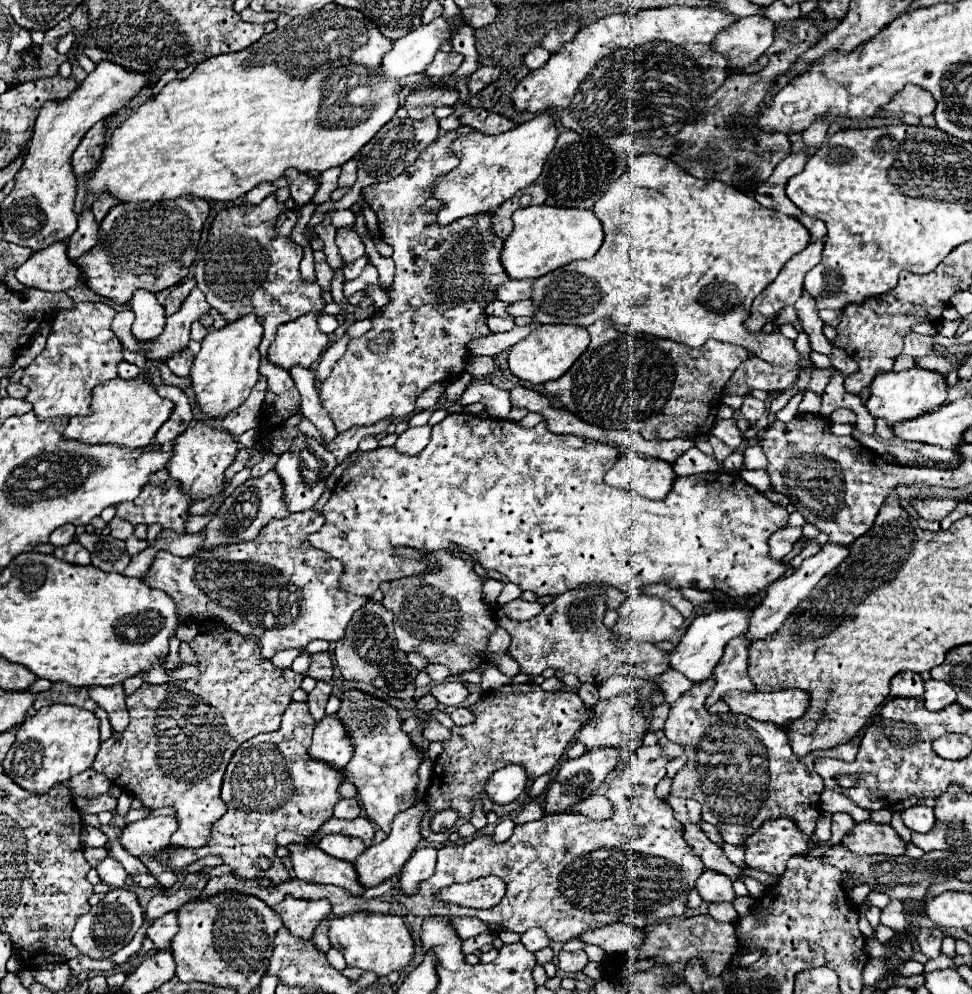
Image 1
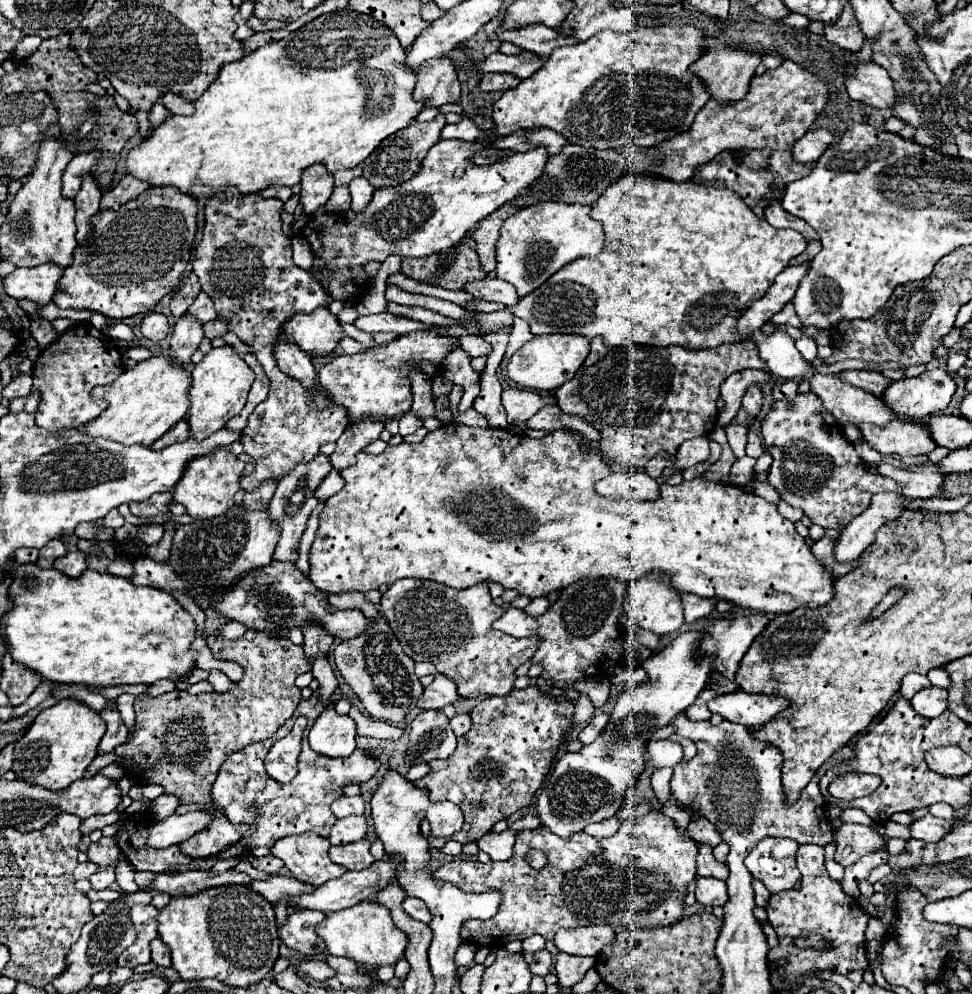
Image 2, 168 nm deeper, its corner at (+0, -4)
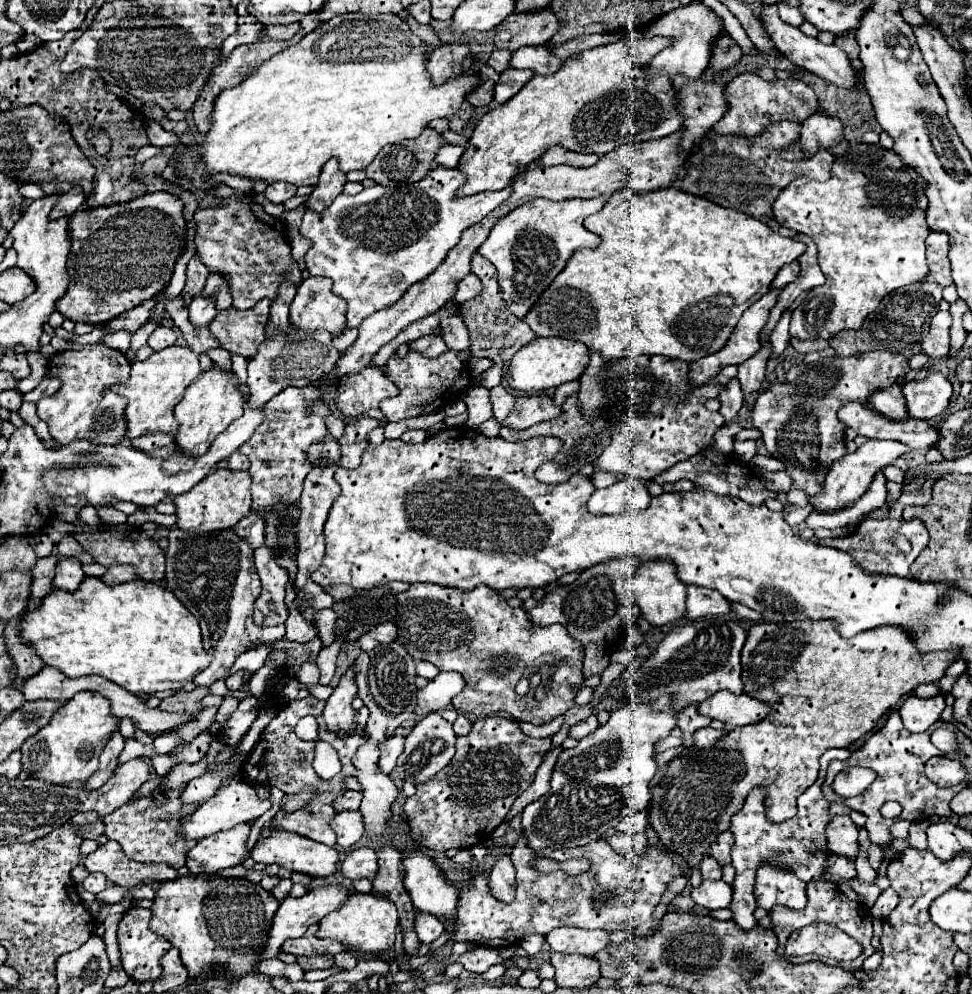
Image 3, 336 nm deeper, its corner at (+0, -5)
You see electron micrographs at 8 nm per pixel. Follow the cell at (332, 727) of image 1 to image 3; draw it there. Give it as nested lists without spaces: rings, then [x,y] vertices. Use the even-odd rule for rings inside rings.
[[[348,667],[348,671],[342,675],[340,683],[336,685],[334,693],[328,697],[328,703],[322,713],[328,729],[336,731],[338,735],[344,735],[346,729],[352,729],[354,719],[356,719],[356,713],[352,709],[352,701],[358,693],[358,687],[354,681],[356,673],[358,673],[356,667]]]

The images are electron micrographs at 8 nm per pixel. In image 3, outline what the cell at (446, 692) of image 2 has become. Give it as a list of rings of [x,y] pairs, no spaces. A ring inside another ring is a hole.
[[[438,673],[434,679],[428,681],[426,687],[418,689],[416,695],[416,709],[414,713],[424,717],[428,713],[446,709],[452,701],[452,697],[456,697],[464,687],[464,679],[460,677],[460,673]]]

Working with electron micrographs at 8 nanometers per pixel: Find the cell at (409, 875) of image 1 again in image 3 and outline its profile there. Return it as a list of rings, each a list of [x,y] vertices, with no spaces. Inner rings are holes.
[[[418,913],[416,915],[416,935],[420,943],[434,943],[444,933],[444,925],[440,919],[436,919],[430,913]]]

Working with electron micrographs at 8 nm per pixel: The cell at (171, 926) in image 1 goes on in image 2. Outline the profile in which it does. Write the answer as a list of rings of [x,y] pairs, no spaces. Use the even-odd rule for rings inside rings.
[[[154,938],[154,940],[150,942],[150,950],[152,950],[152,960],[154,960],[158,966],[162,966],[162,968],[170,966],[170,950],[166,948],[166,944],[164,944],[160,938]]]

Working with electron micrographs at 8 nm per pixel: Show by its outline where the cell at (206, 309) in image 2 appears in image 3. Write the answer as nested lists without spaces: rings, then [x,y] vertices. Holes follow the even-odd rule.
[[[210,273],[208,275],[204,295],[214,297],[218,309],[228,309],[232,305],[232,293],[228,289],[228,279],[220,273]]]

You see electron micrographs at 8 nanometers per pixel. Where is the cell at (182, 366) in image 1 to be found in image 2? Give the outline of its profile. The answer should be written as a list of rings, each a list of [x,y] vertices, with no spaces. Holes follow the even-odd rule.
[[[182,316],[178,318],[172,336],[170,336],[170,350],[168,356],[176,366],[188,366],[192,354],[198,350],[200,340],[204,338],[202,324],[192,320],[192,316]]]

